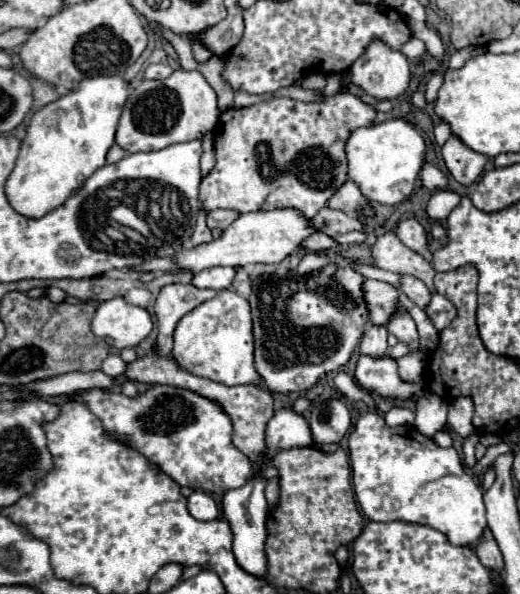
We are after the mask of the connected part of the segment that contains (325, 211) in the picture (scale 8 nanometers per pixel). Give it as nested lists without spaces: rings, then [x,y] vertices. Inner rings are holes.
[[[323,207],[313,219],[311,219],[311,227],[319,233],[325,233],[329,237],[341,235],[341,233],[349,233],[349,231],[363,231],[363,225],[359,223],[357,217],[349,217],[347,213],[341,211],[333,211],[329,207]]]

